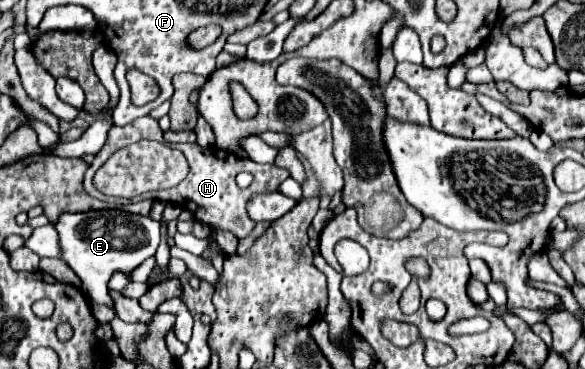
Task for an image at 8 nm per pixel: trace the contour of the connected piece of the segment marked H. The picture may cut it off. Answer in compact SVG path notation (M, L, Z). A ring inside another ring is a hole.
M172 144L178 148L188 164L190 164L190 174L170 190L158 190L158 192L146 192L138 200L152 198L152 200L162 200L162 202L174 202L194 214L196 220L208 224L208 226L220 226L224 230L234 232L238 238L244 238L250 234L254 228L254 222L246 216L246 202L254 192L270 192L276 190L278 184L290 176L288 170L278 168L276 164L258 164L254 160L240 158L238 154L230 154L226 150L220 150L216 146L212 148L202 148L200 144ZM238 172L250 172L254 176L252 184L248 188L238 188L236 186L236 174Z

